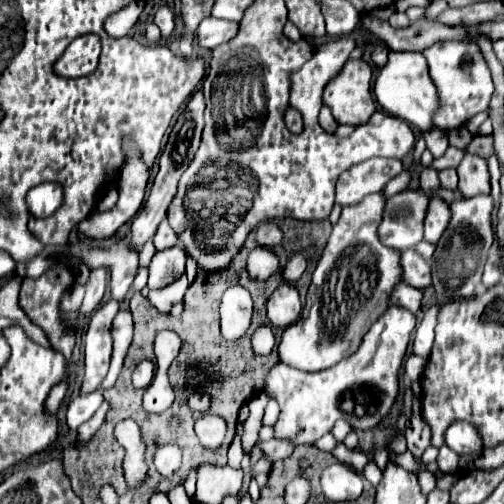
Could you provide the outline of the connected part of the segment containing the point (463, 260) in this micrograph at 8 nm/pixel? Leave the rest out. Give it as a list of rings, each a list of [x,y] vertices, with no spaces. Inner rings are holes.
[[[477,196],[469,200],[455,200],[451,202],[451,220],[445,228],[445,234],[437,242],[437,250],[431,258],[431,278],[433,288],[439,296],[445,298],[469,298],[475,294],[477,286],[481,284],[481,272],[487,262],[487,252],[493,244],[493,198],[491,196]]]

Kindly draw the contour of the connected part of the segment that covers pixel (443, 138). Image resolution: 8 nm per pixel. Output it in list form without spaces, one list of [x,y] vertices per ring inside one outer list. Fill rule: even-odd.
[[[439,128],[429,130],[429,132],[423,134],[423,138],[425,138],[427,148],[433,152],[435,158],[441,158],[441,156],[445,154],[445,150],[447,150],[447,146],[449,146],[449,142],[447,142],[447,132],[445,132],[445,130],[439,130]]]

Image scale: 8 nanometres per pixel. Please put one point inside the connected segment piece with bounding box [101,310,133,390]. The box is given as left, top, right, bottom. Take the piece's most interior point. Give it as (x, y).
(122, 331)

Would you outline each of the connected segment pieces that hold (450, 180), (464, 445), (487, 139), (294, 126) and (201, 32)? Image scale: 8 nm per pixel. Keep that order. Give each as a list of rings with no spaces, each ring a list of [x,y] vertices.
[[[455,168],[441,170],[441,172],[439,172],[439,180],[441,180],[441,186],[457,188],[457,172],[455,172]]]
[[[453,422],[449,426],[449,430],[445,432],[445,444],[455,450],[459,456],[465,454],[477,454],[483,448],[481,442],[481,434],[477,434],[477,426],[469,424],[469,422]]]
[[[475,136],[471,140],[471,146],[467,148],[467,152],[473,152],[473,154],[479,154],[483,158],[491,156],[493,154],[493,138],[491,136]]]
[[[287,108],[285,112],[285,124],[291,132],[301,132],[303,130],[303,120],[301,120],[301,114],[295,110],[295,108]]]
[[[213,16],[205,18],[197,28],[197,44],[203,50],[213,50],[223,42],[229,42],[239,30],[237,22],[231,20],[217,20]]]

